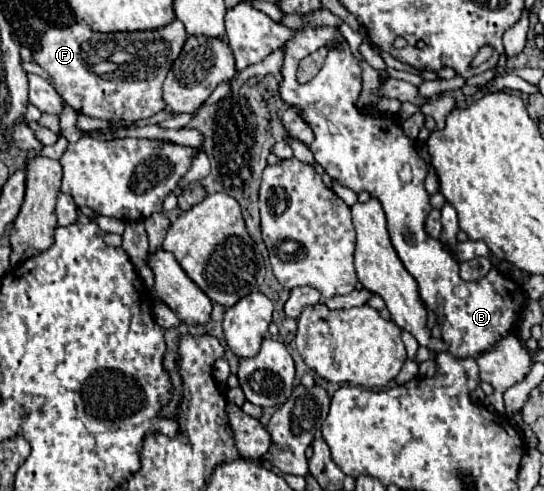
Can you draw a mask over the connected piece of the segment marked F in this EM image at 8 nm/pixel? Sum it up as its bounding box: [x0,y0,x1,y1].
[34,19,188,121]

